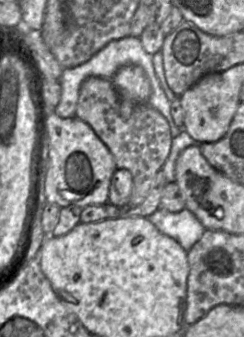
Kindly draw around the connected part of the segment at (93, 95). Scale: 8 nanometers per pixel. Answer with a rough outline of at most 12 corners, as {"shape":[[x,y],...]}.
{"shape":[[111,79],[82,82],[85,121],[147,197],[171,149],[167,119],[121,100]]}

